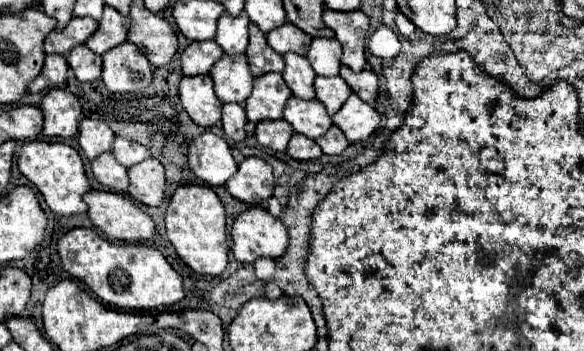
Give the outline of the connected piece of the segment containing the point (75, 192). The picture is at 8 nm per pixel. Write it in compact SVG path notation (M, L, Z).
M28 141L18 157L18 169L32 185L38 187L46 205L52 213L58 215L78 215L86 213L84 195L92 189L84 173L84 163L78 151L66 143L48 143L48 141Z

